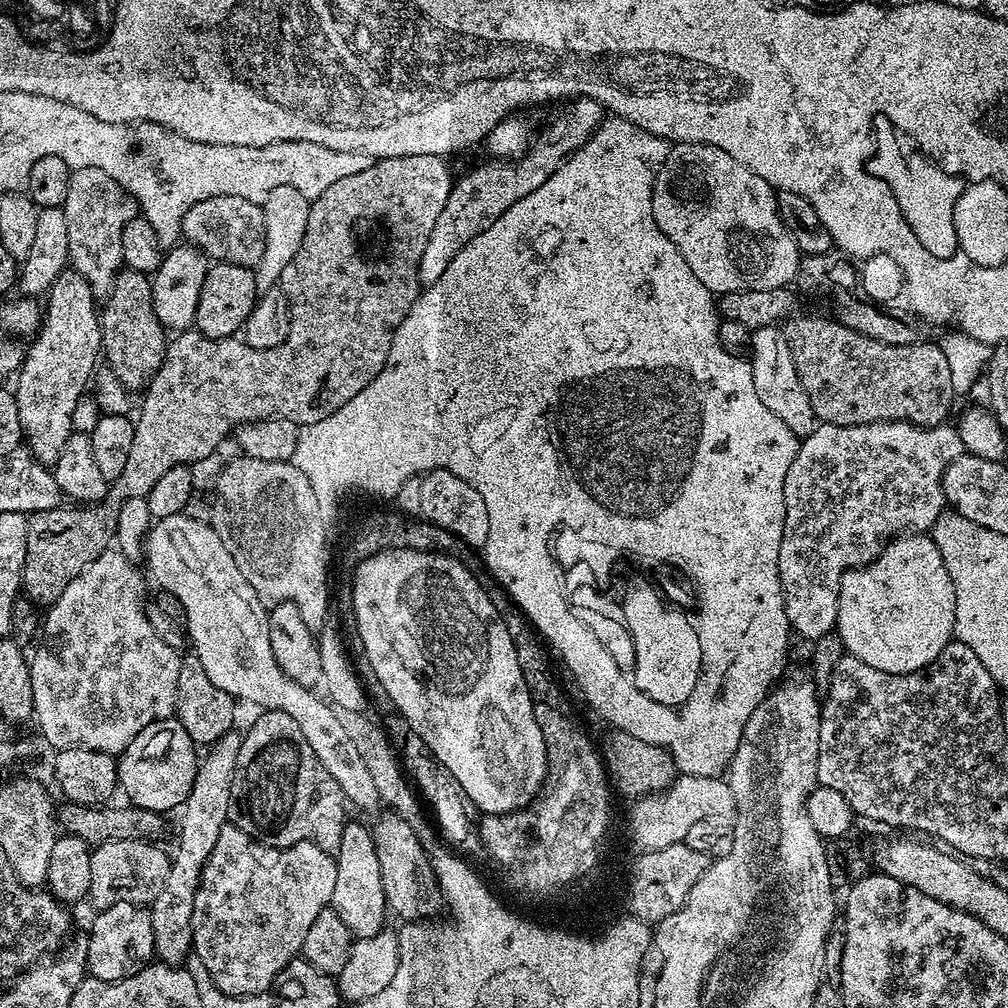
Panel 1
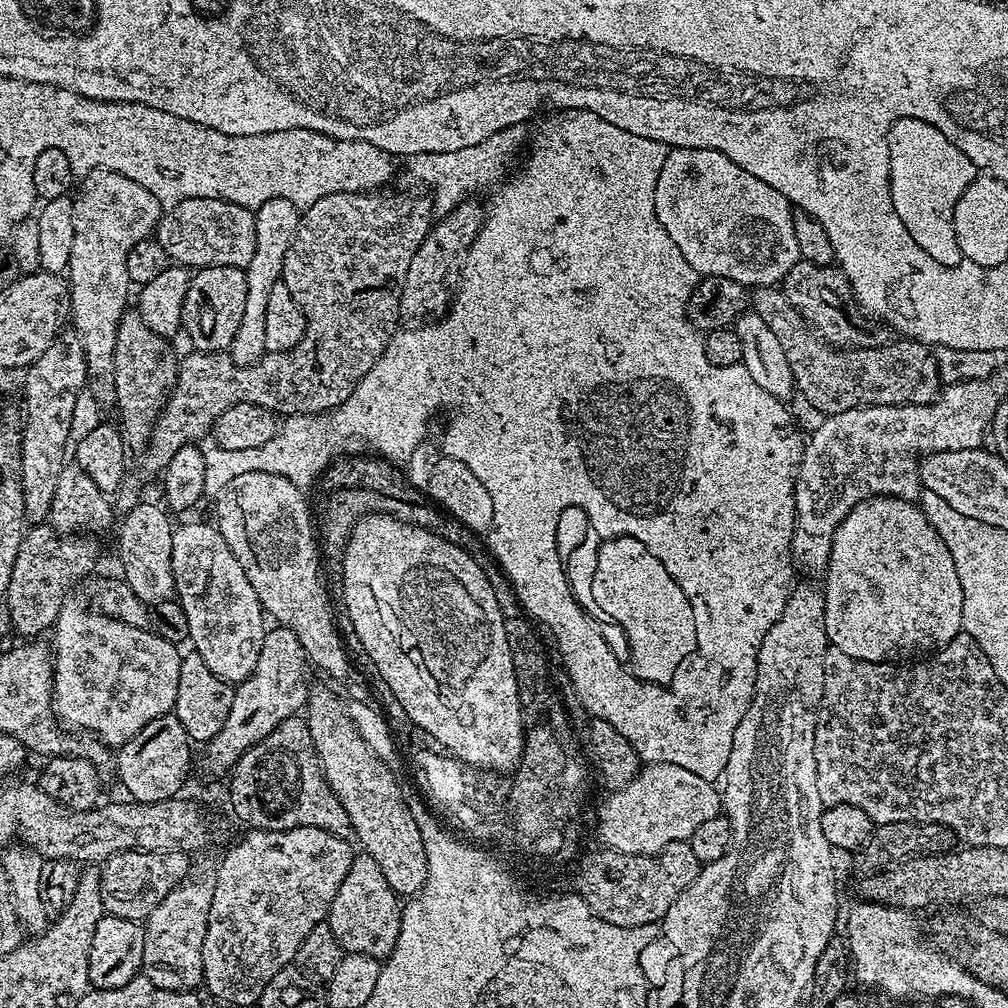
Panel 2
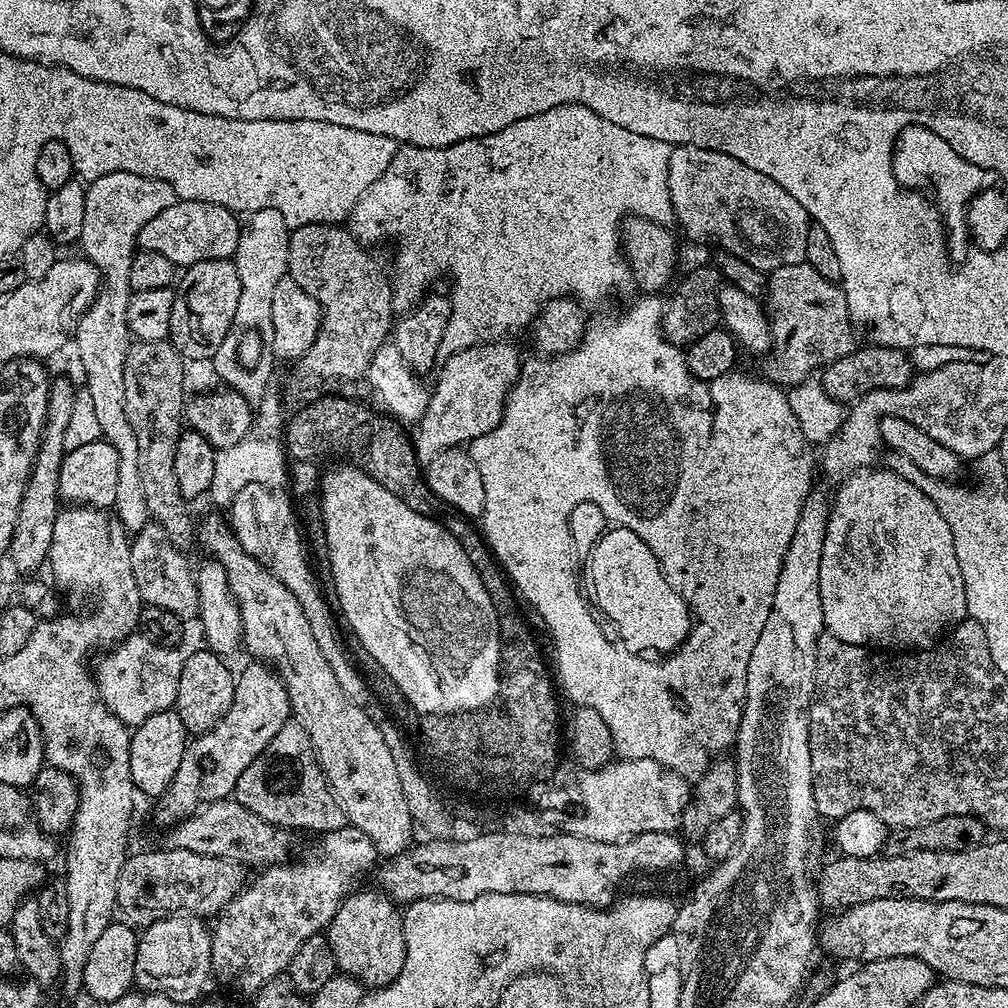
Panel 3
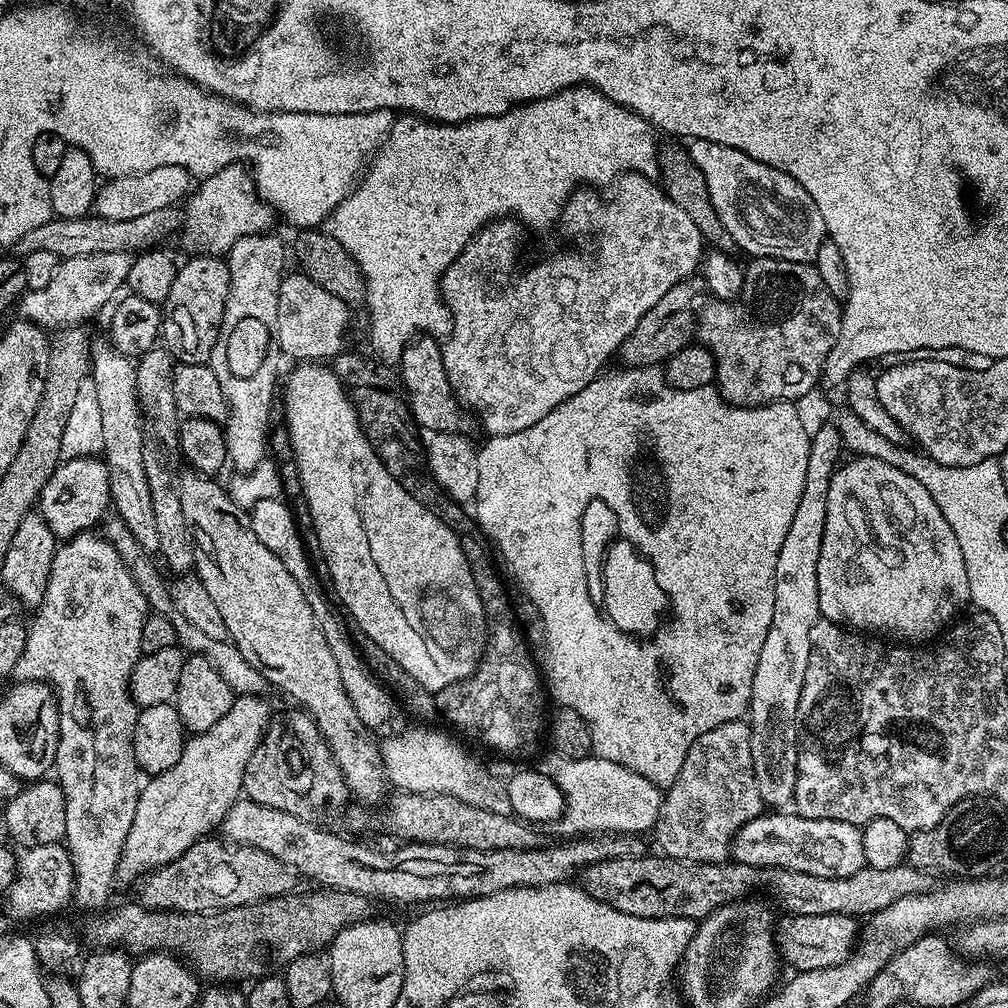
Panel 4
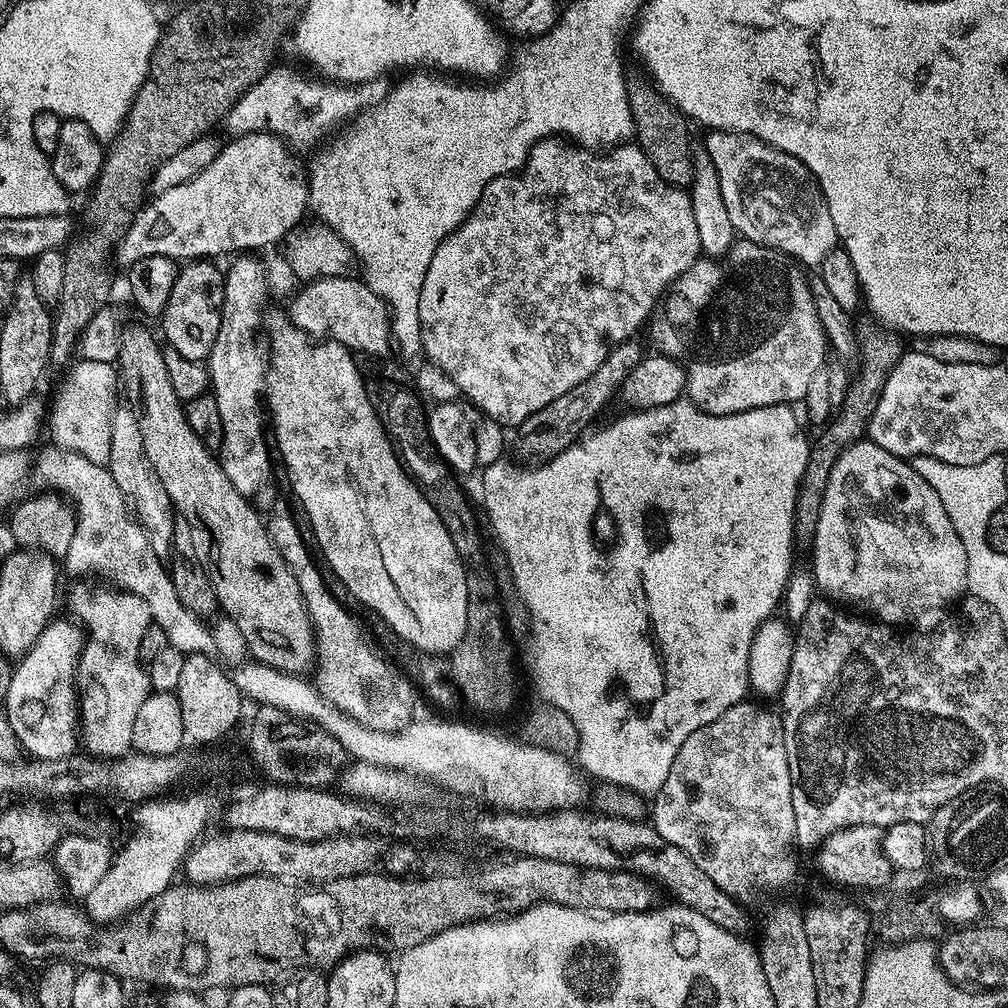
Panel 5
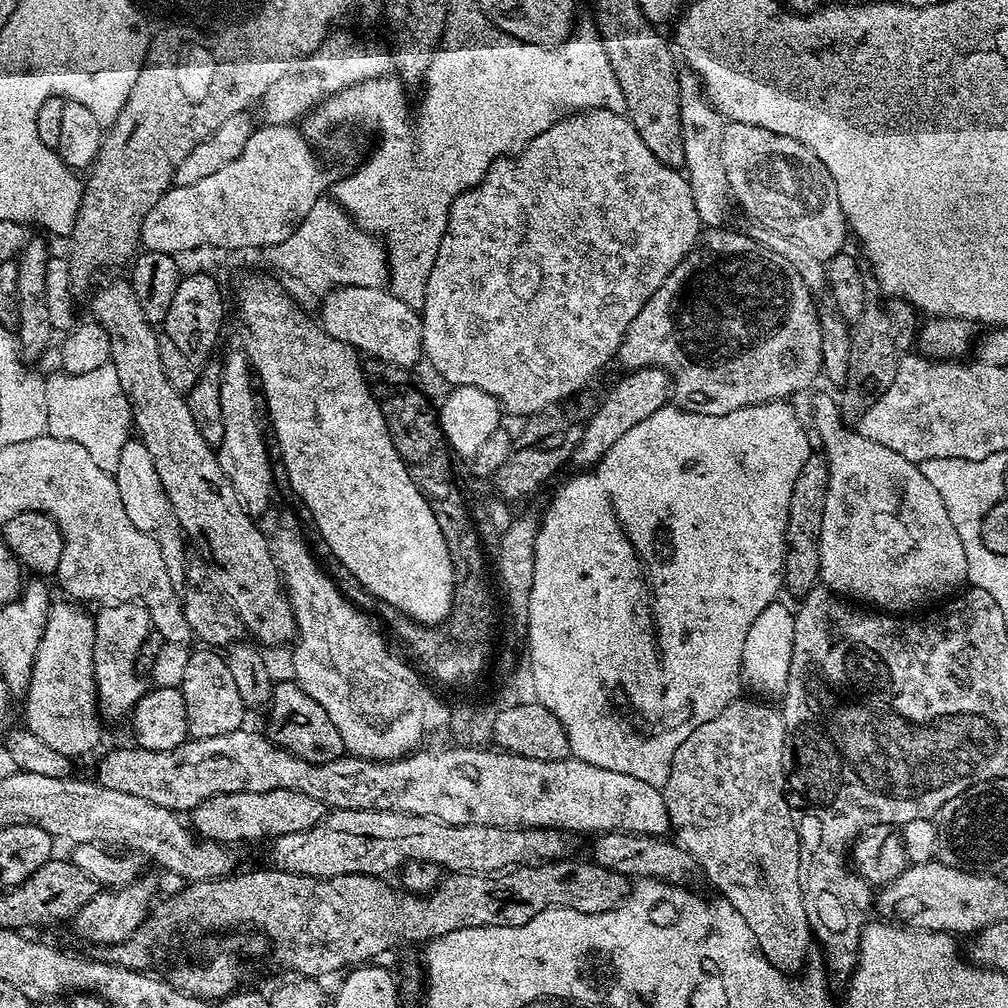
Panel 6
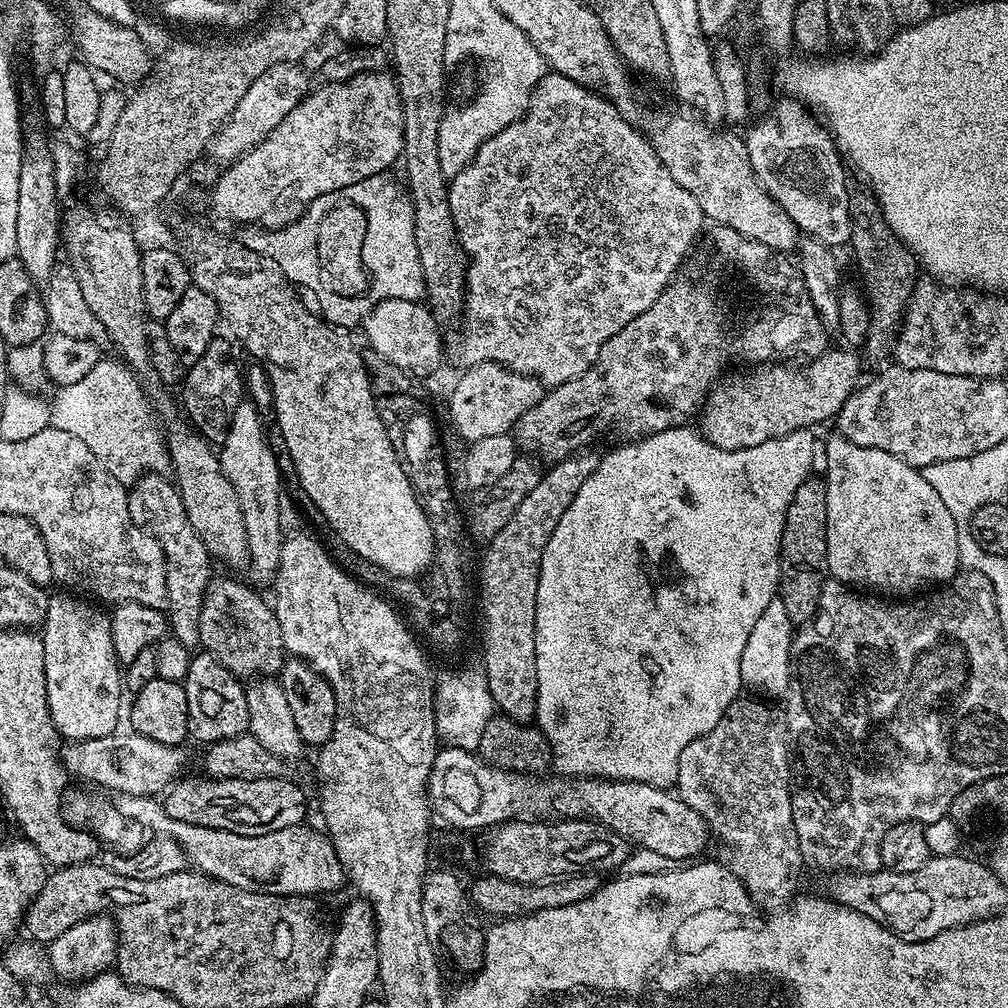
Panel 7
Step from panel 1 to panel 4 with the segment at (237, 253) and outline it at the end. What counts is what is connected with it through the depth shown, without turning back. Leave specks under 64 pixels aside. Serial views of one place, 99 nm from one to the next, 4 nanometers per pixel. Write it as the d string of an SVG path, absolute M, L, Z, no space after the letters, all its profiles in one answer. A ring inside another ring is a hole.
M175 207L163 208L142 214L129 220L103 220L100 216L89 214L82 218L55 218L44 224L36 224L30 234L22 234L22 238L14 246L15 251L27 254L34 250L46 250L49 254L66 258L82 258L82 254L110 254L111 252L139 253L151 246L161 243L176 228L181 227L181 219Z

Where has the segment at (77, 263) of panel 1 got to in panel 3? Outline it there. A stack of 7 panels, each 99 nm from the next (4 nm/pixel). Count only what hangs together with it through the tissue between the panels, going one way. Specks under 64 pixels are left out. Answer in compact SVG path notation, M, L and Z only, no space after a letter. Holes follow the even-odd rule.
M125 172L102 174L102 178L91 181L85 187L84 197L86 210L82 217L82 234L78 244L79 247L84 247L83 255L100 272L100 289L94 302L85 310L78 322L74 333L74 348L76 344L76 356L84 367L83 387L88 388L90 398L94 398L94 410L98 417L100 435L106 442L110 442L110 446L114 446L114 450L118 450L118 490L114 497L114 515L120 519L129 534L135 534L141 532L150 523L150 517L138 471L138 441L134 439L130 418L126 418L126 354L130 343L126 310L133 294L130 286L130 262L138 251L142 226L146 226L146 222L150 222L154 214L166 210L166 206L174 206L178 197L170 182Z

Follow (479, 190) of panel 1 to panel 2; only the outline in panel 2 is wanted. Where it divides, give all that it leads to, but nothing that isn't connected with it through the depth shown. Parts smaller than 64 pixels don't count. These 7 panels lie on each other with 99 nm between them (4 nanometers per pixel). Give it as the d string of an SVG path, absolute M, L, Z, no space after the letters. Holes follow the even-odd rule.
M464 200L457 208L452 208L444 217L433 223L426 234L422 246L410 258L410 270L402 282L400 295L400 315L408 322L428 322L439 318L448 311L454 293L460 282L460 274L468 257L470 246L476 240L476 233L482 230L485 205L476 200Z

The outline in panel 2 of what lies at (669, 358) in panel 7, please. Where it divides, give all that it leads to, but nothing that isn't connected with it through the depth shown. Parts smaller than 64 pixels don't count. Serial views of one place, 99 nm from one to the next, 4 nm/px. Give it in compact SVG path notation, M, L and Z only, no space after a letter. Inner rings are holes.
M800 260L784 275L782 287L786 298L790 298L798 314L802 314L806 323L812 325L813 332L833 348L880 347L898 339L898 333L889 324L869 319L864 309L856 303L850 282L838 266L814 266Z

